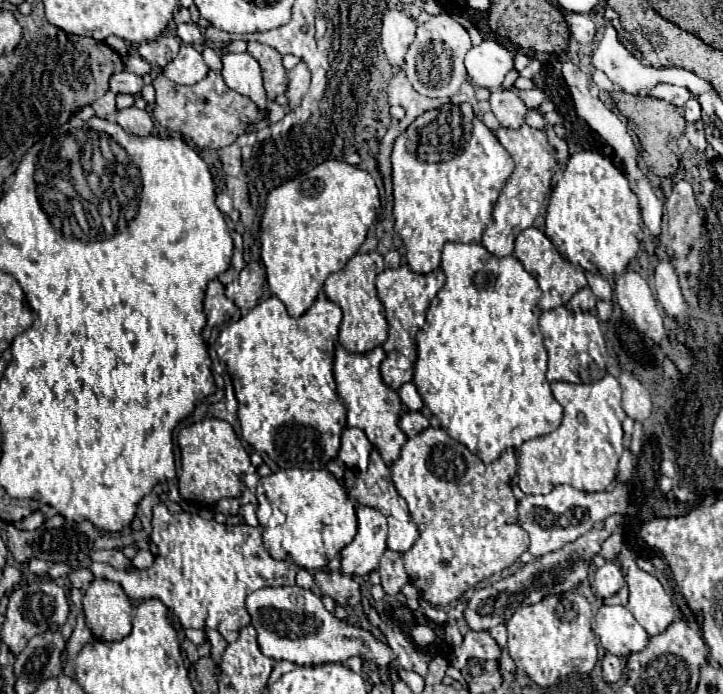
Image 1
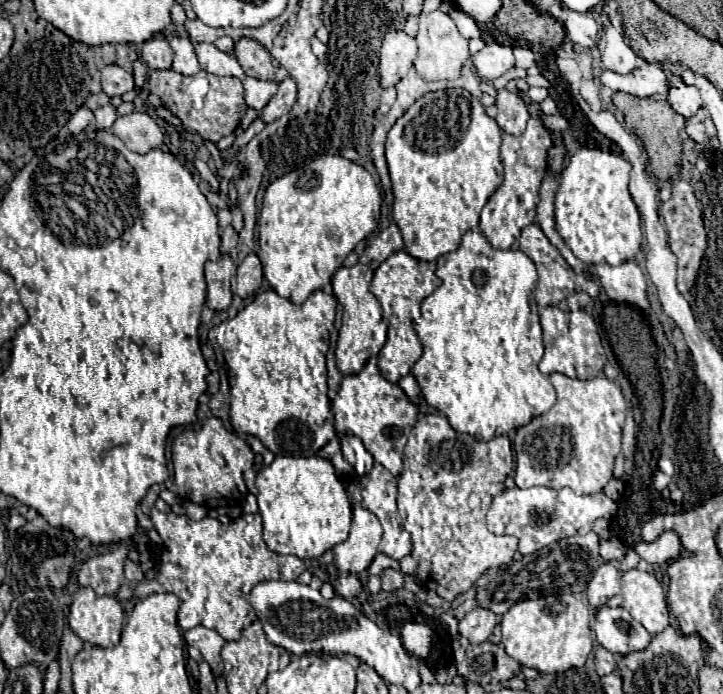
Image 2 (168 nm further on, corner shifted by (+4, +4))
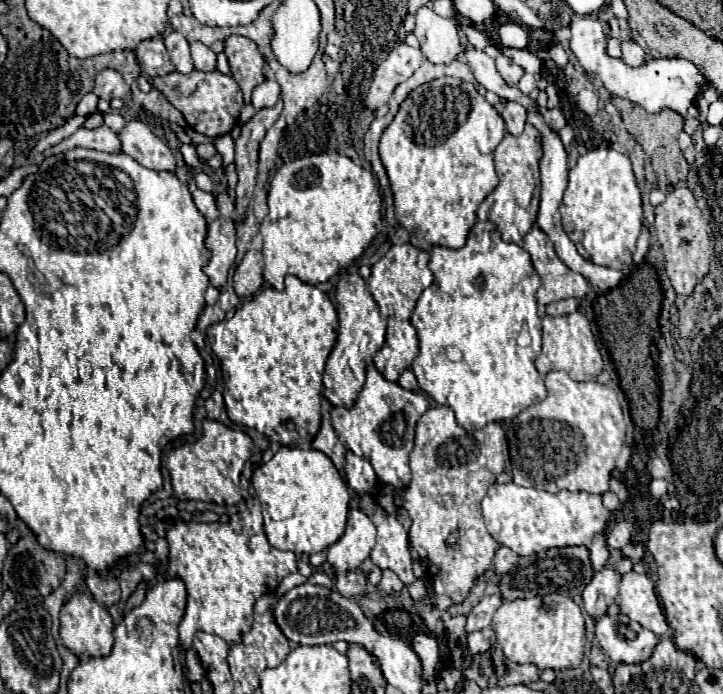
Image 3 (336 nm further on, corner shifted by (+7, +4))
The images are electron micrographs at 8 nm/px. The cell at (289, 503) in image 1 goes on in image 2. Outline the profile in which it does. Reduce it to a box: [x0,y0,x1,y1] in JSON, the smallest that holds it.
[255,457,351,559]

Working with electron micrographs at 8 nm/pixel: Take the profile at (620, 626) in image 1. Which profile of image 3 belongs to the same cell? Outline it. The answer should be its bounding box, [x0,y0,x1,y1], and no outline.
[596,615,660,665]

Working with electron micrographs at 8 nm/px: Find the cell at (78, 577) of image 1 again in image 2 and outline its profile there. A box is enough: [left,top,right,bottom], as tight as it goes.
[77,545,129,595]

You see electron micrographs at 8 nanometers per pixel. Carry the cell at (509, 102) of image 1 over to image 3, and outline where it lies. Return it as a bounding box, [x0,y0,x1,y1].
[502,101,526,135]

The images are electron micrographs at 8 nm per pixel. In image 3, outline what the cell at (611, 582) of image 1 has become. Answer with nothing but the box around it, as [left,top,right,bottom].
[582,567,620,619]

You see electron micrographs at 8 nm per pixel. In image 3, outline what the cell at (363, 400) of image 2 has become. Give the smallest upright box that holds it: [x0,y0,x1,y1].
[330,365,430,487]

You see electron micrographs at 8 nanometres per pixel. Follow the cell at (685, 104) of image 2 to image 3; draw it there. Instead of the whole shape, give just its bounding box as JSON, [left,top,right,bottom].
[570,15,706,117]

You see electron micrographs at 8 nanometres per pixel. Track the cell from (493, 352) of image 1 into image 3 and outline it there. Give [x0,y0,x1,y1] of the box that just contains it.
[412,221,546,433]

